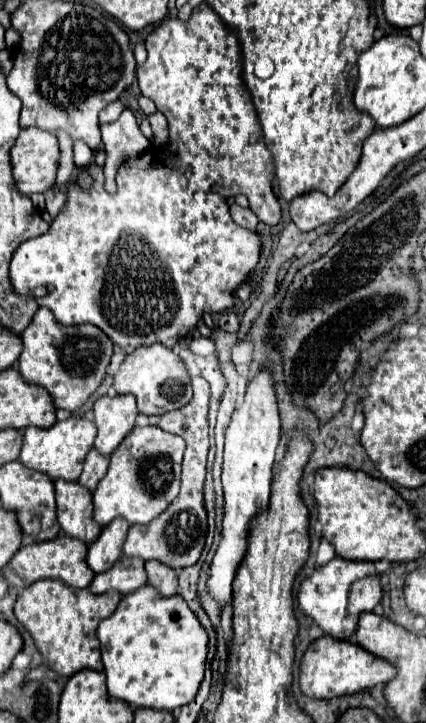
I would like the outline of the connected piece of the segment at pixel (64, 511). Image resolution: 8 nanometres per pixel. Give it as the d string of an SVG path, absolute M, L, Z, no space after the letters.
M55 480L55 498L61 532L69 538L91 544L101 532L101 526L93 522L91 492L79 486L79 482Z

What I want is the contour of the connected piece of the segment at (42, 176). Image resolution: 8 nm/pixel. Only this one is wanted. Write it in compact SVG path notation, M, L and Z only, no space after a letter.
M37 128L21 130L17 140L15 140L15 146L9 150L9 156L11 156L13 180L15 180L15 186L17 186L19 194L31 196L35 192L45 192L45 190L49 190L53 186L57 166L59 166L57 136L53 136L49 132L41 132Z

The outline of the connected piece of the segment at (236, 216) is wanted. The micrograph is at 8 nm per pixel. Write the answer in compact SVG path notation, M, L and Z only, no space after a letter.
M233 204L231 206L231 216L233 216L233 220L237 222L237 224L241 224L241 226L245 226L245 228L249 228L249 230L255 230L257 228L257 216L249 210L249 208L241 208L239 204Z

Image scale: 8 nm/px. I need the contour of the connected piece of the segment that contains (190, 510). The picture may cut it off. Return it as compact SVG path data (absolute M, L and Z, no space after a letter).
M191 378L193 398L187 406L167 412L161 416L159 428L171 434L181 436L187 442L185 458L183 458L183 478L181 478L181 492L179 496L169 504L167 512L163 512L159 518L155 518L147 526L131 526L127 540L123 544L125 556L135 556L143 560L159 560L161 564L167 564L169 568L181 570L187 566L193 566L201 550L205 546L207 536L207 514L203 510L203 482L205 482L205 464L207 464L207 406L209 406L209 384L205 378Z

